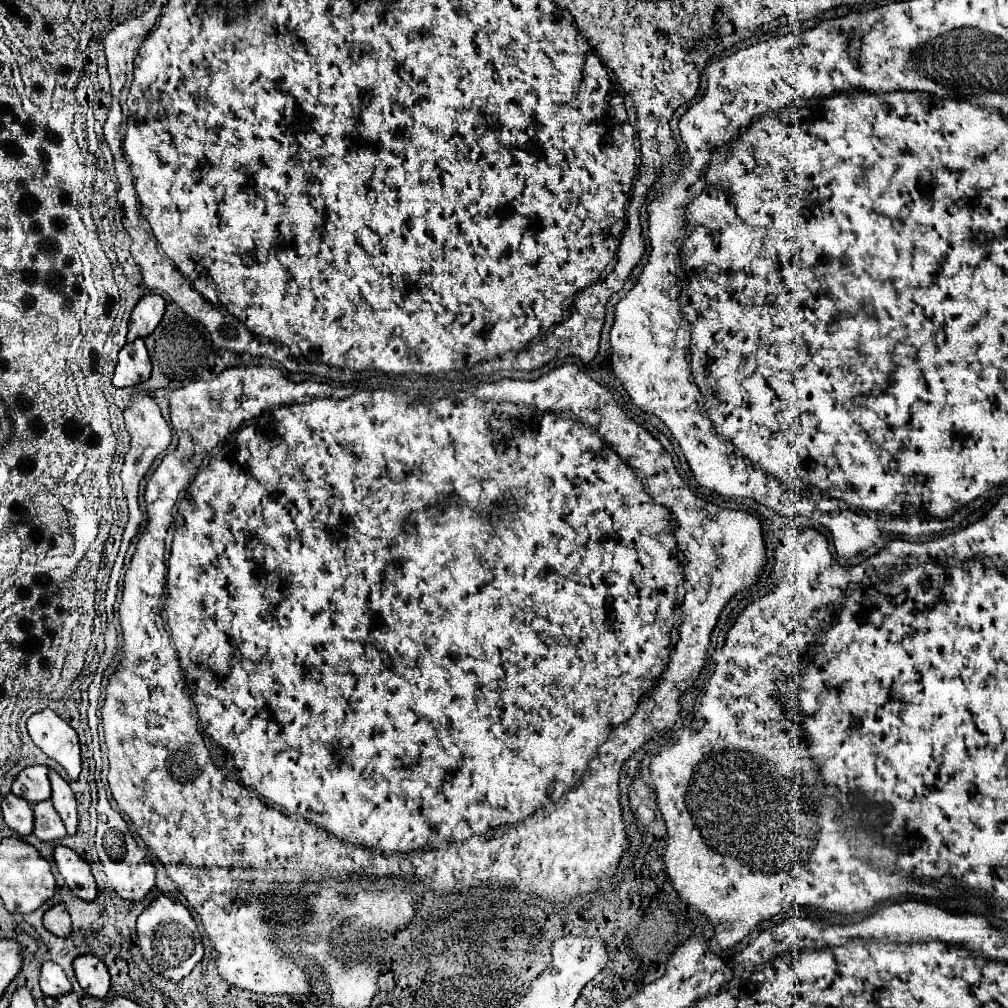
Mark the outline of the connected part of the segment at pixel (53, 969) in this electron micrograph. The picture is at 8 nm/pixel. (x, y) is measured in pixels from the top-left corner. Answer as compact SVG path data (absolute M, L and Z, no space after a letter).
M51 961L43 963L43 967L41 967L41 991L45 997L59 997L59 995L65 995L71 991L71 983L59 965L55 965Z

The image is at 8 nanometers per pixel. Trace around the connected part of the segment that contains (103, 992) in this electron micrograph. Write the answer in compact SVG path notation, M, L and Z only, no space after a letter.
M81 955L73 963L75 975L79 985L93 997L105 999L109 993L109 973L105 963L99 961L95 955Z

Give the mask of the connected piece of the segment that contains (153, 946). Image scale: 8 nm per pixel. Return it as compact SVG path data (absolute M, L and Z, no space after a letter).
M159 895L137 919L137 945L141 949L143 959L151 967L153 973L161 973L165 979L179 983L183 977L191 973L191 969L203 957L203 943L199 937L199 929L189 913L189 909L171 897Z

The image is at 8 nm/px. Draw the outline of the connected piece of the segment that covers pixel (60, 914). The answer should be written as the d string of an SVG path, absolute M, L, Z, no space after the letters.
M55 905L43 915L43 925L47 931L51 931L57 937L69 937L71 935L71 919L65 909L65 905Z

